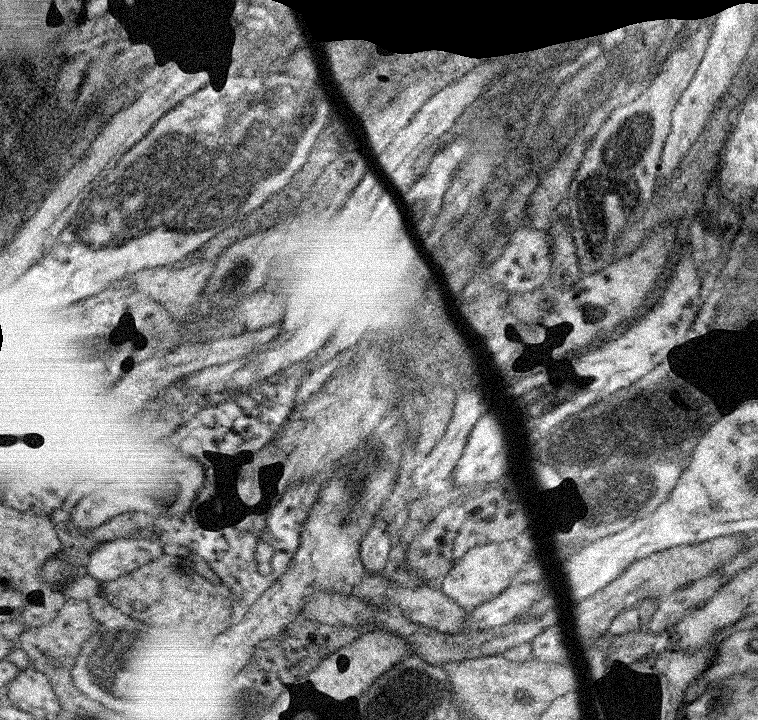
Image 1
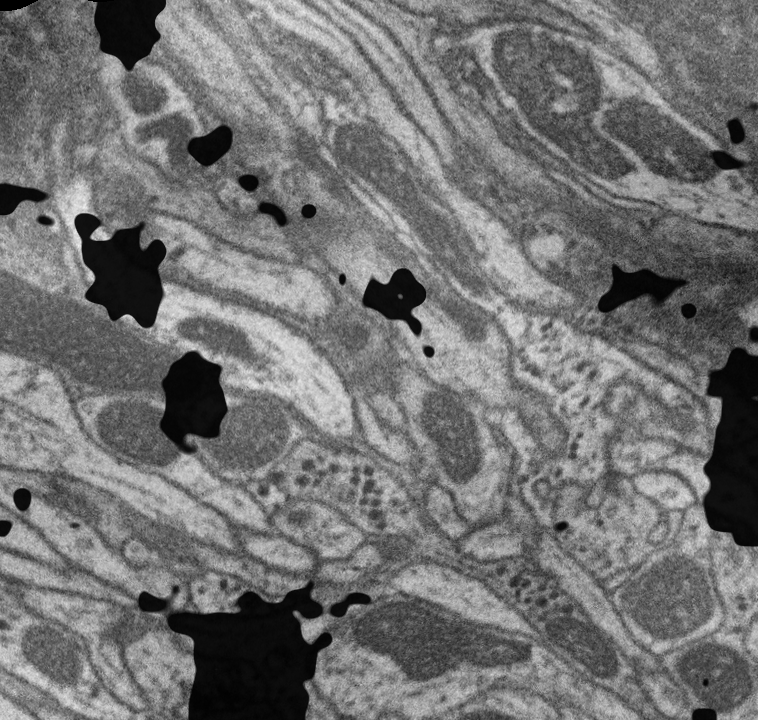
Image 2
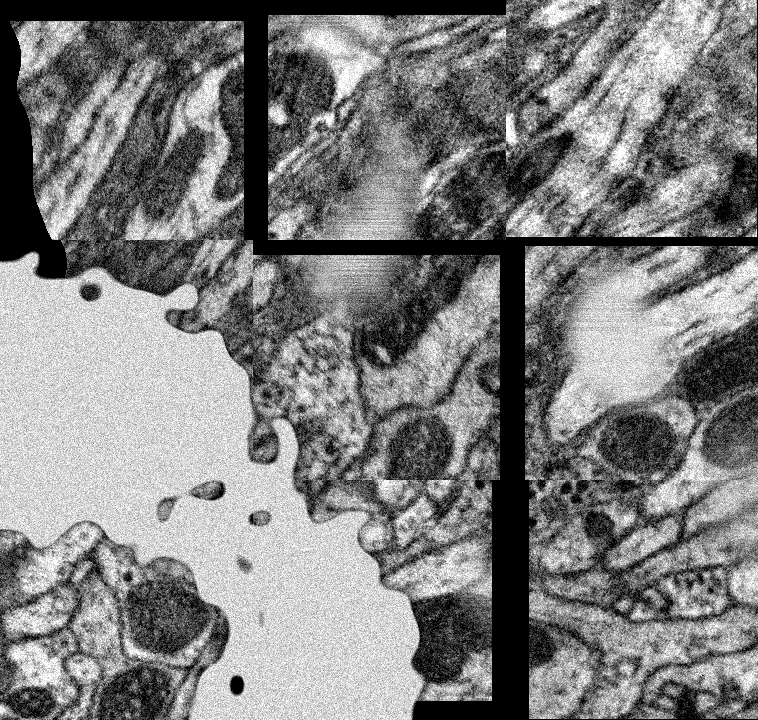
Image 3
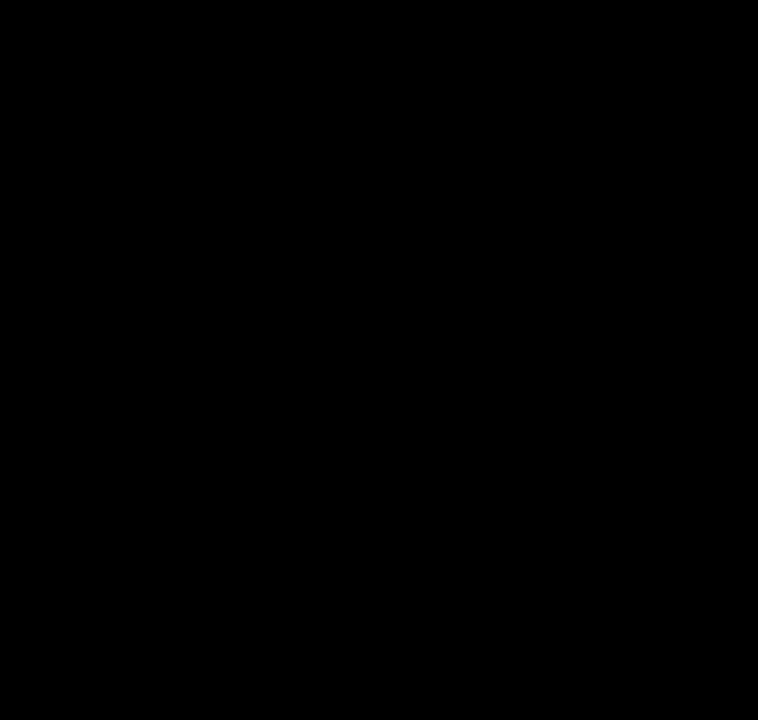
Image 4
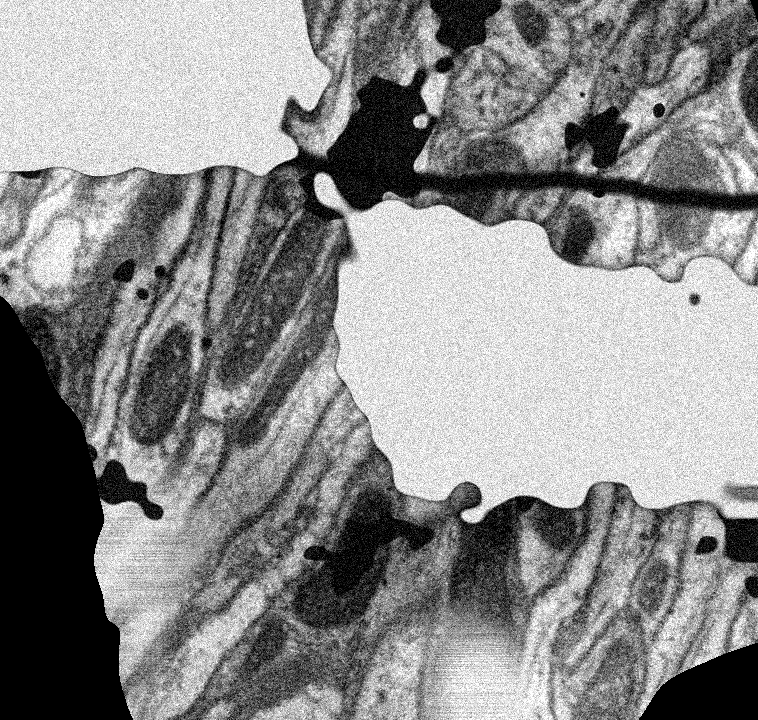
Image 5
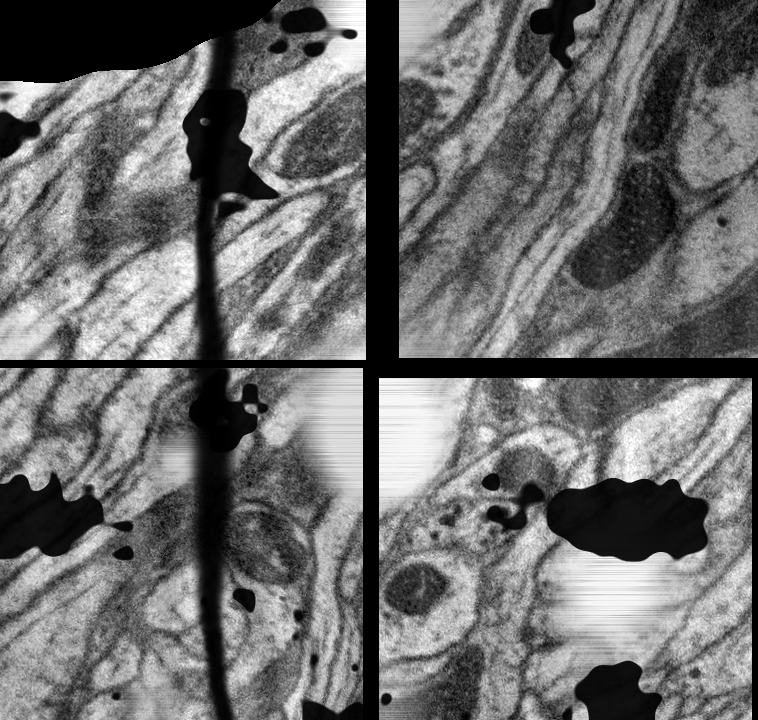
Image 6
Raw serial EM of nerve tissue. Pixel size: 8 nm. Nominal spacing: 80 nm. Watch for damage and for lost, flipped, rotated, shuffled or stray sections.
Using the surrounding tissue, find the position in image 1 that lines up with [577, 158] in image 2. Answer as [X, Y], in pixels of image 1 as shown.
[228, 211]

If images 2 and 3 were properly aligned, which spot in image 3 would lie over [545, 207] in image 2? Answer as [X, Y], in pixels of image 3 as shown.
[304, 219]

